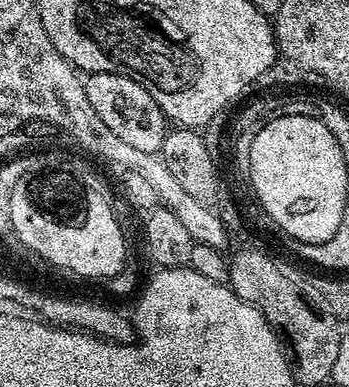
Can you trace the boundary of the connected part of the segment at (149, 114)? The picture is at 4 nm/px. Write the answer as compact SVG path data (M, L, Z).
M93 73L84 80L83 86L85 95L89 95L89 103L93 103L93 111L101 115L101 123L105 123L117 139L125 139L125 143L137 151L158 154L162 150L169 132L169 122L157 99L153 99L141 83L116 73Z

